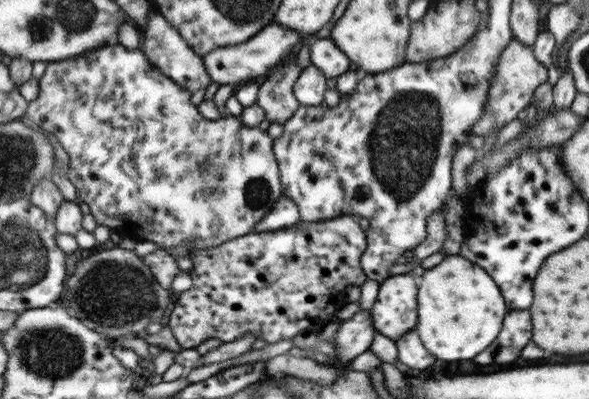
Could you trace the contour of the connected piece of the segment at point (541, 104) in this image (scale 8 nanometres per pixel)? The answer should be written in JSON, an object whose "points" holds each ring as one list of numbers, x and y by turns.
{"points":[[511,41,496,65,497,71,487,95,486,112,473,127,475,134,485,138,517,119,524,107,530,107,531,111,549,111,553,104,553,86,547,82,548,70,537,60,531,46]]}

